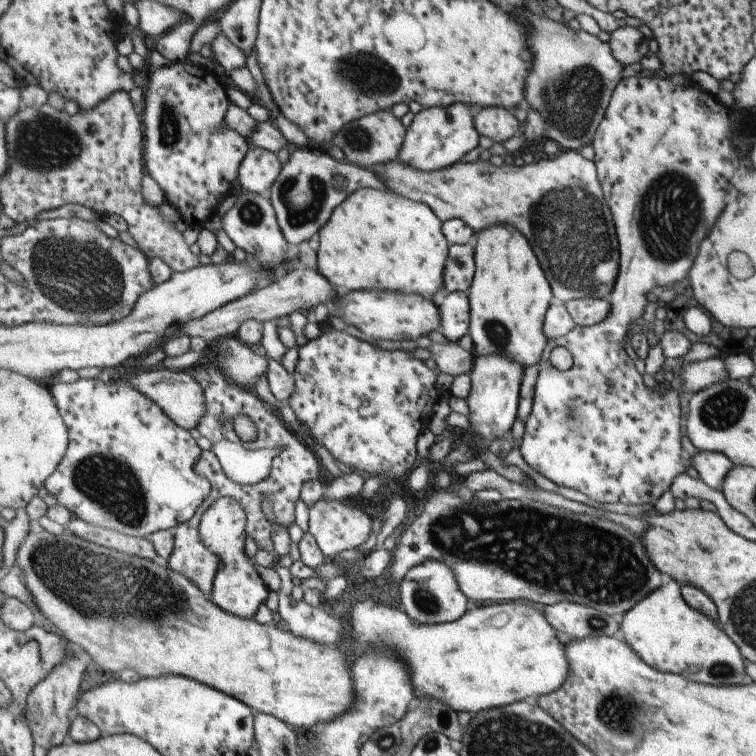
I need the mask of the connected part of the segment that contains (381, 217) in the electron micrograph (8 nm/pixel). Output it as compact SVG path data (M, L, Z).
M361 188L337 206L329 222L318 233L314 247L317 270L339 295L358 290L386 290L403 294L419 294L429 300L445 287L445 264L450 241L443 234L443 221L438 213L421 201L415 201L390 190Z

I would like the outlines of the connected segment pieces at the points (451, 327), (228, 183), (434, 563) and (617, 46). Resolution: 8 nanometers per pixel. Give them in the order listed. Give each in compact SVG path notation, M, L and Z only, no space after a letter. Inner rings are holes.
M449 293L439 304L442 309L443 326L439 328L451 343L458 343L471 328L471 298L469 293Z
M176 61L153 71L149 77L142 114L146 133L147 173L159 185L165 202L179 213L185 225L193 226L201 232L207 229L207 224L211 224L211 218L223 199L235 191L235 185L239 182L239 170L251 145L239 132L225 126L225 116L231 102L214 72L195 67L188 61Z
M427 560L423 565L410 570L408 577L401 582L398 588L402 609L421 624L450 623L462 619L471 608L469 597L462 590L459 578L455 576L455 570L443 560Z
M633 26L614 30L610 35L609 44L615 50L615 56L627 66L633 62L639 62L646 52L649 52L647 37Z

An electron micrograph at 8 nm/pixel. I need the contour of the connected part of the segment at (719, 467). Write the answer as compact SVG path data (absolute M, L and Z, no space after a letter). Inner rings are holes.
M699 451L690 457L691 466L697 473L697 478L713 490L721 490L721 482L734 464L723 454L713 451Z

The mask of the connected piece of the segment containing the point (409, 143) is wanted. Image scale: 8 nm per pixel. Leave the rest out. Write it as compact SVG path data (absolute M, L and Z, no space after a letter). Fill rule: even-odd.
M457 103L450 107L429 107L417 113L407 129L406 143L398 160L403 164L411 164L411 168L419 168L423 172L433 172L453 166L465 158L471 150L479 146L481 133L475 128L475 111L469 104Z

